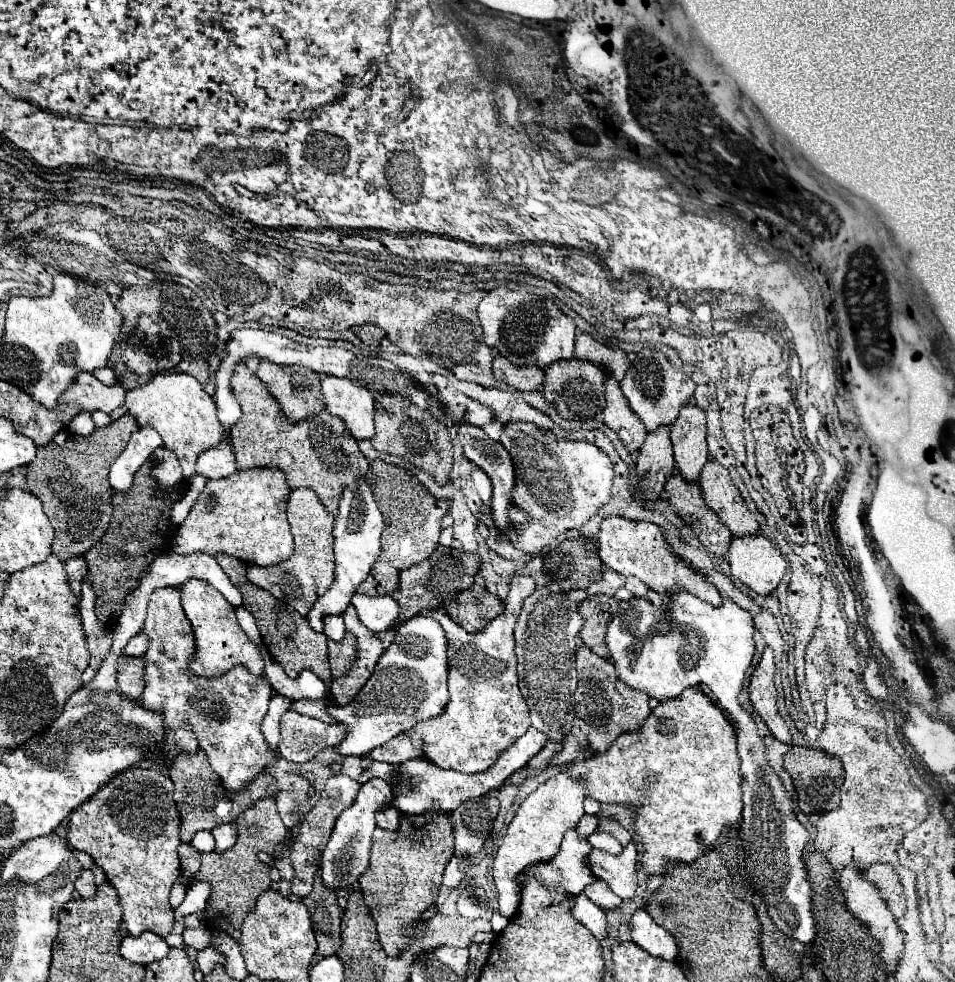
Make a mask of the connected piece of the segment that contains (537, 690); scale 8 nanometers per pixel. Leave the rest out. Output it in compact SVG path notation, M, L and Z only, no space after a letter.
M553 582L535 590L525 600L515 628L519 688L529 706L531 726L557 744L563 744L573 728L573 692L577 688L575 650L579 644L581 626L583 618L579 614L579 604L569 600L569 592L563 592Z

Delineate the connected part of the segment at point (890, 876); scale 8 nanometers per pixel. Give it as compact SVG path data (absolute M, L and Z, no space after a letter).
M879 862L879 864L873 864L873 866L867 868L867 876L881 890L881 896L887 902L893 916L897 920L901 920L907 914L907 898L905 898L903 884L901 884L899 874L895 872L895 868L891 864Z

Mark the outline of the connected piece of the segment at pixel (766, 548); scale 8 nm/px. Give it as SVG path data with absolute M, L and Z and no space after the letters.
M733 536L729 548L731 574L757 594L771 594L785 574L785 560L767 536Z

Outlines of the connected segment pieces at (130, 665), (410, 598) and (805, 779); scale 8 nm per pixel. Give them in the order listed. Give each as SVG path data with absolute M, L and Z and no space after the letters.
M121 656L123 662L119 666L117 682L119 692L131 700L137 700L143 694L143 672L145 672L145 660L143 658L129 658Z
M435 548L433 554L419 564L403 570L399 574L399 586L393 590L391 598L399 604L399 624L413 618L415 614L421 614L423 610L439 610L445 604L455 600L455 594L467 590L473 586L473 578L479 570L479 556L467 554L461 550L447 550L447 548Z
M791 746L789 752L783 756L783 760L785 760L785 764L783 764L785 770L793 778L793 784L797 790L797 800L799 800L803 812L817 814L817 812L835 810L839 806L839 790L845 780L843 764L839 758L833 758L827 752L817 752L817 750L803 748L803 746Z

